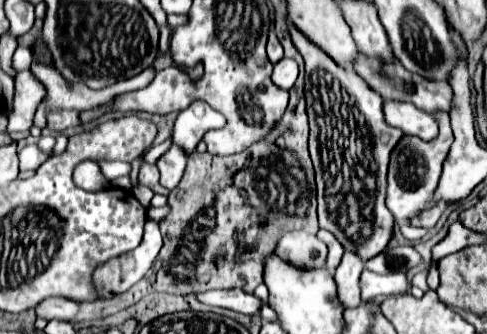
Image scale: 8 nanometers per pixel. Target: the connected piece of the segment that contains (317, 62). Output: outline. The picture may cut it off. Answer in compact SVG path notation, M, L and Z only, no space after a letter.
M289 22L289 30L295 48L305 60L305 98L307 98L307 114L309 114L309 128L311 128L309 152L317 176L319 226L333 232L337 240L345 246L345 250L355 250L363 260L369 260L385 250L393 234L395 220L389 208L385 206L385 186L387 186L389 156L391 150L397 146L399 138L403 138L403 132L387 126L381 94L375 92L371 86L367 86L367 82L363 82L359 74L337 66L321 48L309 42L291 22Z

